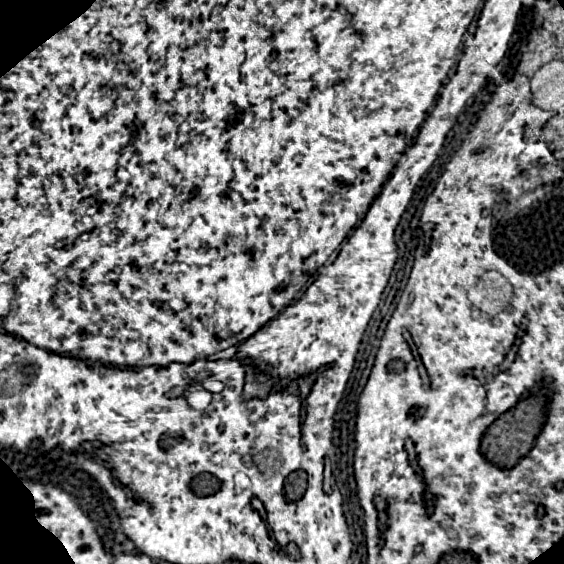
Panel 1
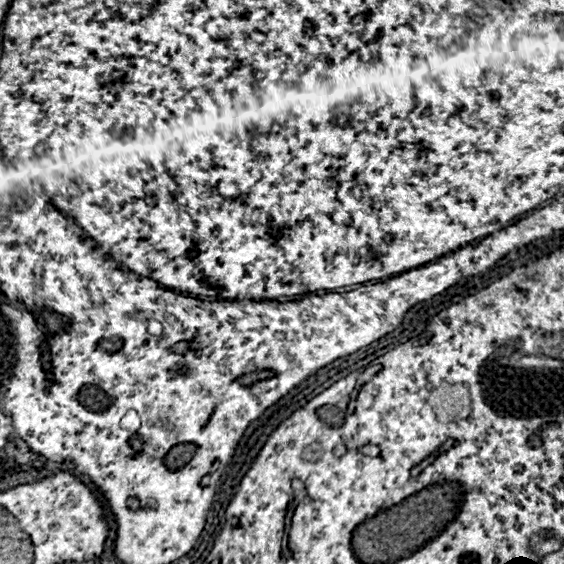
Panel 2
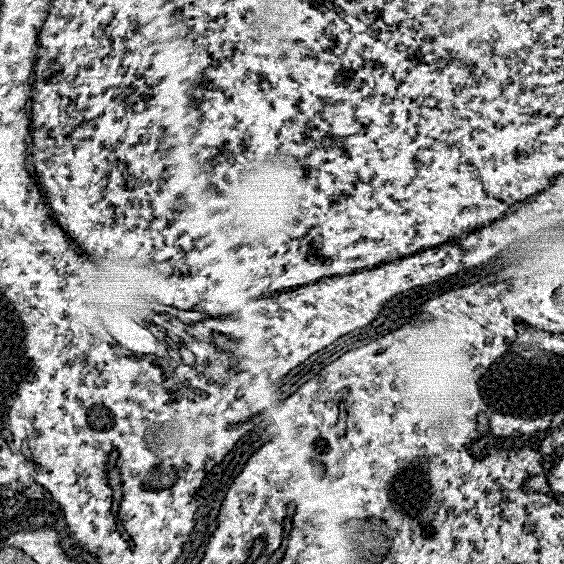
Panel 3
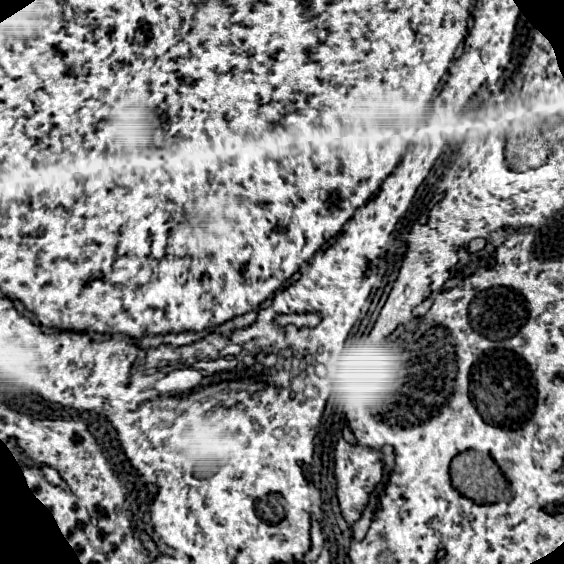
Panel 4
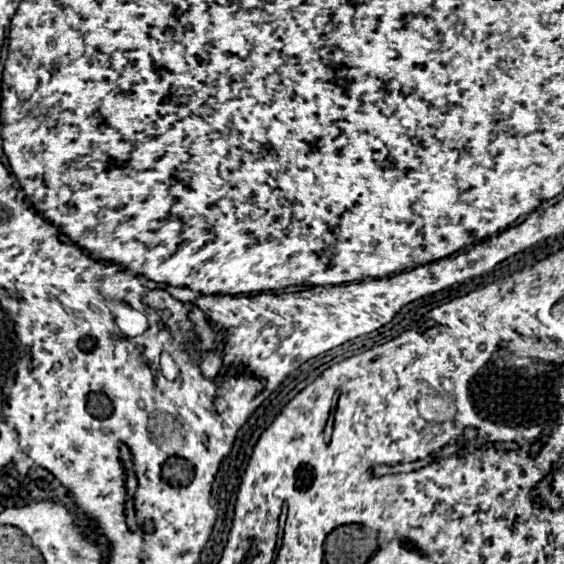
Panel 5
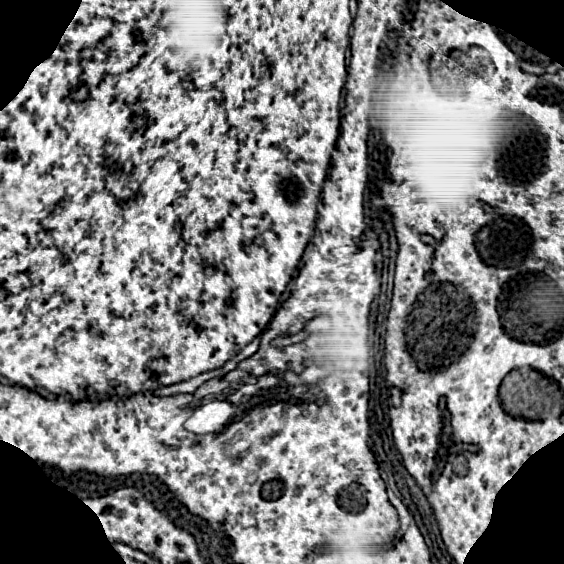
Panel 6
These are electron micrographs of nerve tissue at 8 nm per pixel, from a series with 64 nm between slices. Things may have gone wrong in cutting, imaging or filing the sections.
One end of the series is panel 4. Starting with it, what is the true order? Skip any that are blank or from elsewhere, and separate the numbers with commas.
4, 6, 3, 5, 1, 2

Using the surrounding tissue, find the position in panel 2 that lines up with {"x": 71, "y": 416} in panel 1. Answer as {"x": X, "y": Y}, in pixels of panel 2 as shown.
{"x": 41, "y": 265}

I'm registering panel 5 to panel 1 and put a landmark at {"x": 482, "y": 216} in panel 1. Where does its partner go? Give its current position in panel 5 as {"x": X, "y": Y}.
{"x": 479, "y": 349}

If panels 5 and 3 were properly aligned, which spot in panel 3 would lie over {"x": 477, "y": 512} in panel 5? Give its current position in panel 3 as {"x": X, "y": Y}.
{"x": 485, "y": 499}

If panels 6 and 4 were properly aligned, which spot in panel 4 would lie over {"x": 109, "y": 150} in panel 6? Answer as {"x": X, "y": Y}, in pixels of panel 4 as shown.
{"x": 153, "y": 96}

